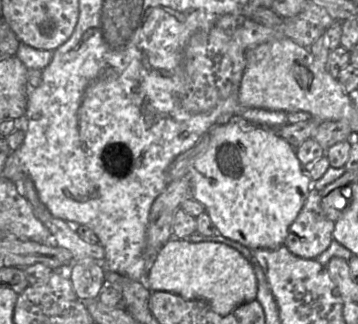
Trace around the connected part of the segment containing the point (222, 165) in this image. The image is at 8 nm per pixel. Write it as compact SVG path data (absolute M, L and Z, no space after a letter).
M247 120L213 126L209 130L206 150L194 159L188 171L194 197L205 207L219 234L250 250L274 250L285 245L289 227L299 215L315 182L304 173L296 155L297 148L279 136L277 129Z

